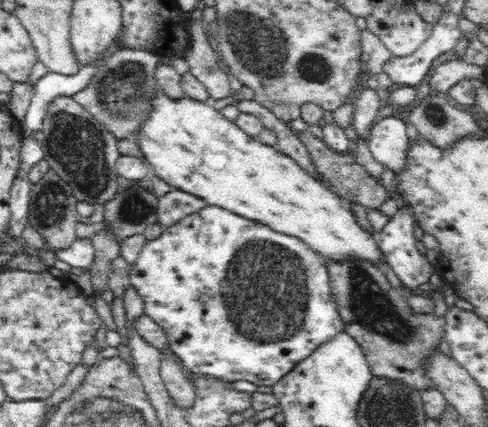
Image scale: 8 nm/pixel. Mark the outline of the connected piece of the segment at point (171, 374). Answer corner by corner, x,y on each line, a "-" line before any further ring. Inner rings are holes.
174,355
162,356
159,372
172,402
178,408
187,411
197,396
196,388
188,375
189,372
182,367

